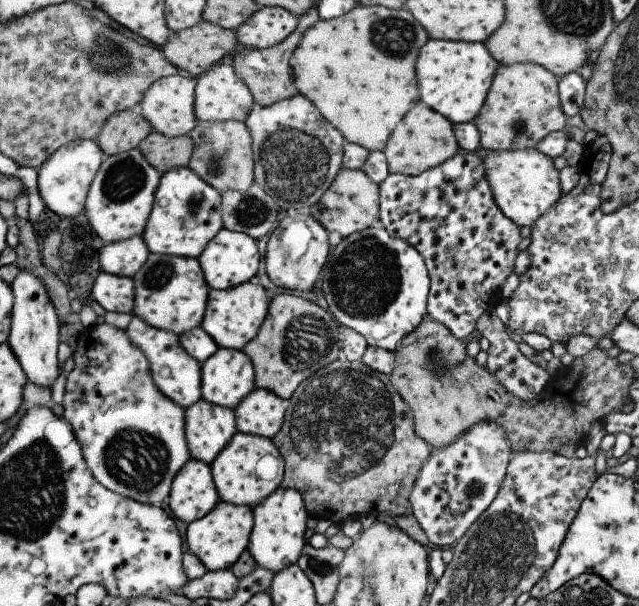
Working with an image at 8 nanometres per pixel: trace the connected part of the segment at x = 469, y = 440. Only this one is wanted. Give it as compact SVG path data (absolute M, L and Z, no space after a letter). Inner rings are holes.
M490 419L469 426L450 444L432 447L419 466L407 501L426 538L437 548L450 548L486 510L502 484L510 448L505 430Z

